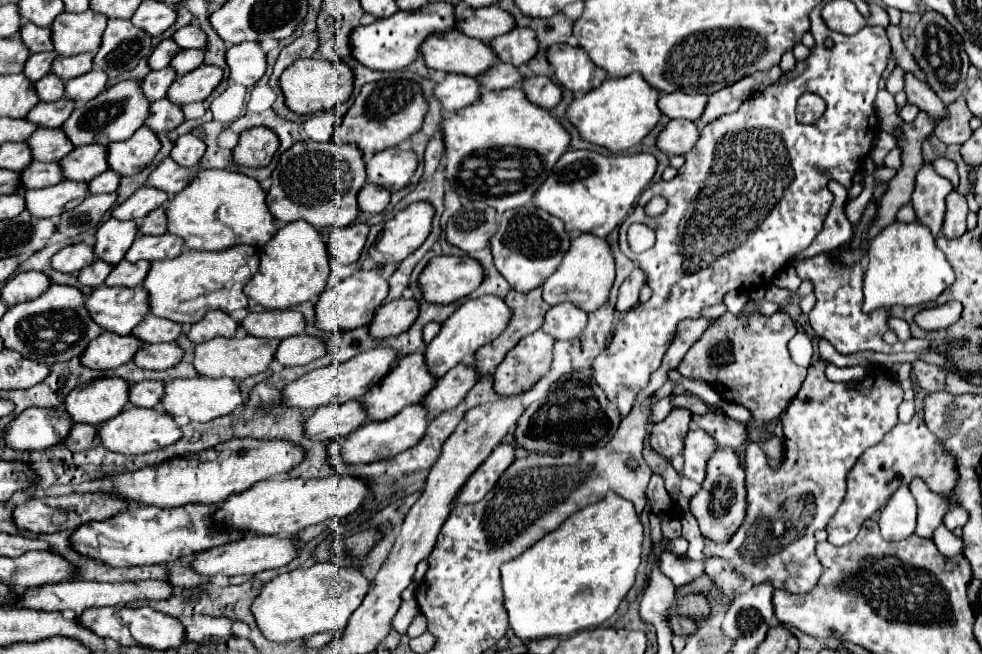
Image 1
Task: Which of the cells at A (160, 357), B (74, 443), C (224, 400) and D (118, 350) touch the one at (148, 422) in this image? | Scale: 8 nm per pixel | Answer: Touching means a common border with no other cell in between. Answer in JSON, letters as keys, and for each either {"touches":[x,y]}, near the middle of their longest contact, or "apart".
{"A":"apart","B":{"touches":[96,434]},"C":{"touches":[166,411]},"D":"apart"}

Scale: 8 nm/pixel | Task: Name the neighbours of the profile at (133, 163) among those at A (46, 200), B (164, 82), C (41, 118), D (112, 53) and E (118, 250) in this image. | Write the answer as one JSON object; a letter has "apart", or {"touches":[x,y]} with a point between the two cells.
{"A":"apart","B":"apart","C":"apart","D":"apart","E":"apart"}

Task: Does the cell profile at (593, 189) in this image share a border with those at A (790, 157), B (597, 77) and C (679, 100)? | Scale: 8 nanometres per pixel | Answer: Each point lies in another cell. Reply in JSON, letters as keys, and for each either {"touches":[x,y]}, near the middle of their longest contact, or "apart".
{"A":{"touches":[635,202]},"B":"apart","C":"apart"}

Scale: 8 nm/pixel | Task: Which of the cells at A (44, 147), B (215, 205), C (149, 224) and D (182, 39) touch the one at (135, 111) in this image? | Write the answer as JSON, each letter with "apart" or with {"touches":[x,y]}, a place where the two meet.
{"A":{"touches":[66,137]},"B":"apart","C":"apart","D":"apart"}

